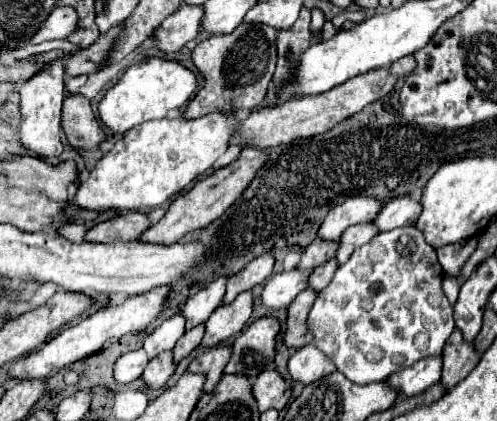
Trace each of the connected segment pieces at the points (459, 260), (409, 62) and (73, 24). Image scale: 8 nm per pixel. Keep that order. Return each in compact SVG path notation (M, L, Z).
M477 238L465 240L461 244L447 244L445 248L439 248L437 256L439 256L439 264L443 266L445 274L457 276L461 266L465 264L465 260L471 256L475 244L477 244Z
M409 54L409 56L393 62L393 66L391 66L389 70L391 70L391 74L393 74L397 80L403 80L405 76L409 76L409 74L413 72L413 68L415 68L415 60L413 60L413 56Z
M57 6L49 18L45 20L45 24L41 24L41 28L37 30L37 36L33 36L33 40L29 40L31 44L39 44L45 40L67 40L67 36L73 34L73 30L77 30L77 10L71 6Z

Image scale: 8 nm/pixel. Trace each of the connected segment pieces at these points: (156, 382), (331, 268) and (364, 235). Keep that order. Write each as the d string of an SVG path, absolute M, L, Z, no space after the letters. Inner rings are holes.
M161 352L161 356L155 356L153 360L149 360L149 364L141 374L141 380L147 388L159 390L173 372L175 372L175 364L171 360L171 352Z
M329 260L329 262L321 264L321 266L317 266L309 276L309 288L315 290L315 292L321 292L331 282L335 270L337 270L337 262L335 260Z
M371 222L357 224L357 226L349 226L349 228L341 234L335 260L337 260L339 264L345 264L345 260L349 260L351 252L353 252L355 248L367 244L375 234L379 234L379 232L377 232L377 228L373 228Z

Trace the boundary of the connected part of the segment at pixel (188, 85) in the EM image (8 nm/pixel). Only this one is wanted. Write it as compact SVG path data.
M149 56L133 66L119 78L115 86L107 90L99 102L99 114L107 128L113 132L127 132L147 120L159 120L171 114L171 110L181 110L199 90L197 76L175 60L165 60L159 56Z

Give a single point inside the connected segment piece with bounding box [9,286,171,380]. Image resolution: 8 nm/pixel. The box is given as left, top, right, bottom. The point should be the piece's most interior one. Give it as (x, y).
(98, 331)

